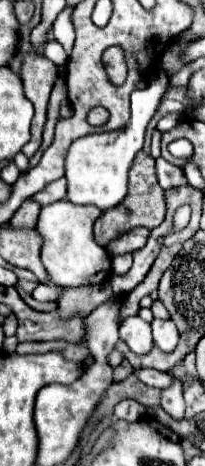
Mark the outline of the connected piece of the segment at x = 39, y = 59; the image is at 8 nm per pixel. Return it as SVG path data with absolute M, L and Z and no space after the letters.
M33 50L23 60L23 68L21 68L23 90L25 90L25 96L35 106L35 116L33 116L33 124L31 124L31 140L21 150L27 158L31 158L41 146L41 132L43 132L43 124L45 124L47 100L49 100L49 94L51 94L51 88L53 88L57 76L59 76L59 66L53 64L41 52Z

